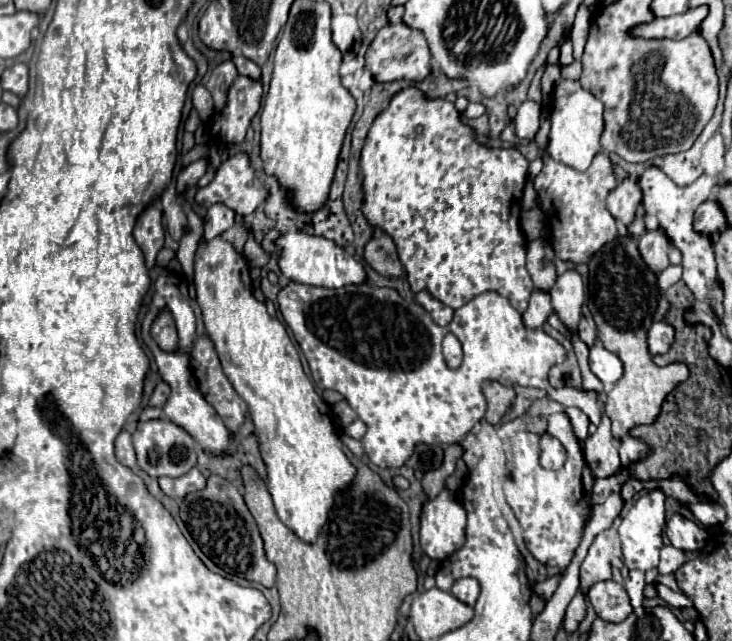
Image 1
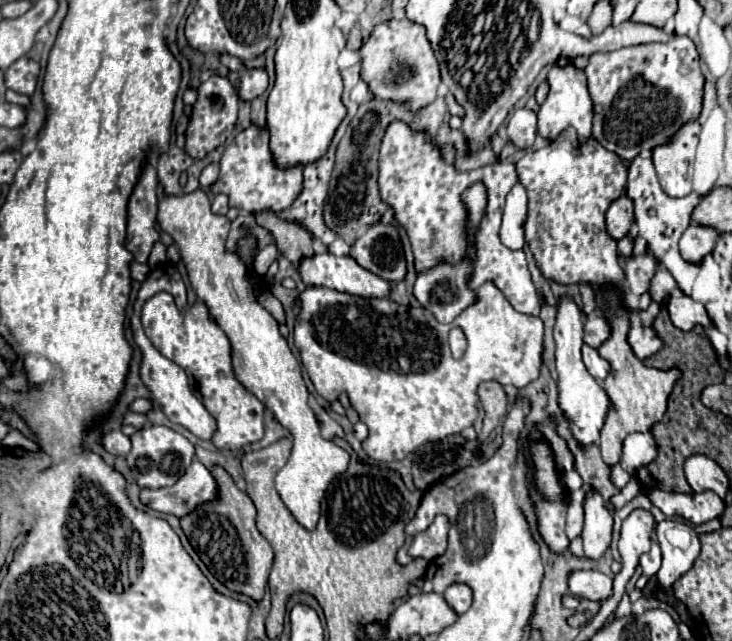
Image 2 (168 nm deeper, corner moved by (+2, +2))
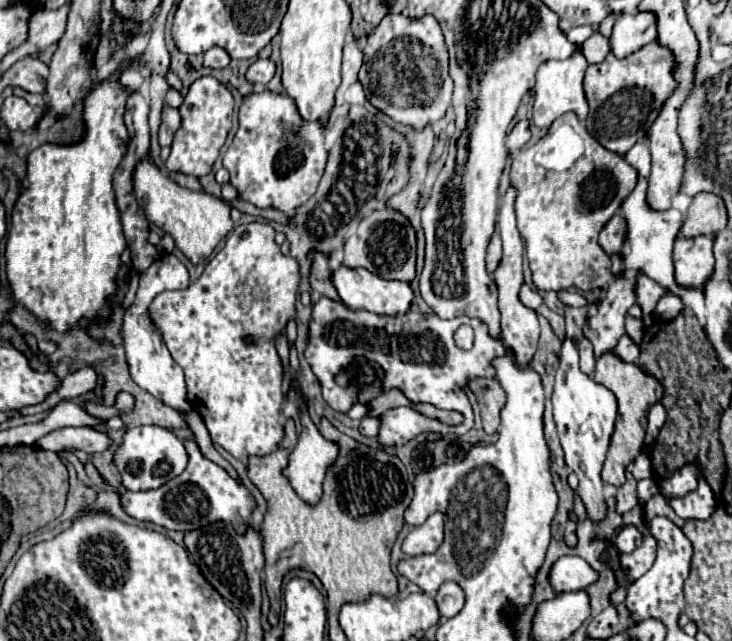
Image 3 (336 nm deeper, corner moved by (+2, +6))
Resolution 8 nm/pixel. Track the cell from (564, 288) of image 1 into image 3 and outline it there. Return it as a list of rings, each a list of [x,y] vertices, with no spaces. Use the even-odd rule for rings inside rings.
[[[565,338],[561,350],[561,364],[555,374],[555,392],[553,392],[553,414],[559,432],[561,446],[565,450],[567,466],[577,474],[579,488],[577,494],[587,506],[587,514],[593,520],[601,520],[605,516],[605,498],[603,498],[603,482],[601,468],[605,462],[605,454],[609,448],[609,440],[613,434],[615,418],[617,418],[617,400],[605,386],[593,382],[587,374],[579,370],[579,354],[575,342]]]

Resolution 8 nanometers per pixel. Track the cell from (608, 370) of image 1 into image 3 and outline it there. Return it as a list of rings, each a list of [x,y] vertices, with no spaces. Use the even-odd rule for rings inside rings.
[[[581,338],[579,344],[577,344],[577,350],[579,350],[579,358],[581,358],[581,370],[585,374],[593,374],[595,370],[595,356],[593,356],[593,346],[587,338]]]

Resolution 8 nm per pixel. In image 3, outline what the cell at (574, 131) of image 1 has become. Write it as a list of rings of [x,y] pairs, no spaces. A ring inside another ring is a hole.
[[[575,50],[571,58],[567,60],[547,60],[537,70],[537,82],[535,82],[535,102],[533,102],[533,122],[537,128],[549,128],[555,118],[559,118],[565,112],[575,112],[579,120],[585,120],[589,114],[589,106],[583,92],[583,76],[587,70],[587,60],[581,54],[581,50]]]

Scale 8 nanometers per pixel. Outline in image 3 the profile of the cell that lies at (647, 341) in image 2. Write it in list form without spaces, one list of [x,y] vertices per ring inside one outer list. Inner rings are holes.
[[[627,334],[617,342],[617,346],[613,348],[613,354],[619,356],[623,362],[631,362],[631,364],[639,362],[639,346],[635,346]]]

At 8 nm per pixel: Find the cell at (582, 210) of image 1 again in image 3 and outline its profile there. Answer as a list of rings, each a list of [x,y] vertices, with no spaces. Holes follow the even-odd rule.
[[[575,114],[559,116],[549,132],[531,148],[523,148],[511,164],[511,186],[517,190],[515,214],[517,230],[525,240],[529,268],[533,272],[533,284],[537,290],[593,290],[603,288],[613,280],[611,260],[597,244],[597,236],[613,214],[621,208],[625,198],[637,184],[637,170],[619,154],[603,148],[583,124],[571,120]]]

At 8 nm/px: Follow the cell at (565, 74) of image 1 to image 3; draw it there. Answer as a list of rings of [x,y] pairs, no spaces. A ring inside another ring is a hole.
[[[595,30],[593,36],[583,42],[581,52],[583,52],[583,56],[587,58],[589,64],[599,64],[599,62],[607,56],[607,52],[609,52],[609,40],[603,38],[603,36]]]

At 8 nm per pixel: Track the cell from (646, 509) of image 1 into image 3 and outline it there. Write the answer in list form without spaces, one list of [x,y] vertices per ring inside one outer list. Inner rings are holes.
[[[623,526],[623,530],[617,534],[617,538],[615,538],[615,546],[617,546],[617,552],[619,554],[629,554],[629,552],[633,552],[639,544],[641,544],[641,540],[643,540],[643,536],[641,536],[641,532],[637,530],[637,528],[633,528],[633,526]]]

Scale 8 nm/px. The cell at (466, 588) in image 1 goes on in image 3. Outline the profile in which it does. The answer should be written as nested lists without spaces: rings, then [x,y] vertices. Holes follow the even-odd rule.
[[[443,582],[435,594],[435,604],[437,604],[441,616],[453,618],[455,614],[461,612],[461,608],[465,604],[465,594],[455,582]]]

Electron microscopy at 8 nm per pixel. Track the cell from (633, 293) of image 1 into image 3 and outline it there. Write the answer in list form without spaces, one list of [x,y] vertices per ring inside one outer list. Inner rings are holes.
[[[613,352],[603,354],[597,360],[593,380],[597,384],[605,386],[607,390],[611,390],[617,398],[617,404],[619,404],[615,432],[611,436],[611,444],[609,444],[609,452],[607,452],[607,460],[605,460],[601,478],[605,484],[623,486],[625,484],[625,468],[641,454],[643,438],[645,438],[645,430],[647,430],[647,414],[649,414],[649,408],[661,400],[663,386],[653,376],[645,374],[639,366],[627,364],[627,362],[617,362],[617,358],[613,358]]]

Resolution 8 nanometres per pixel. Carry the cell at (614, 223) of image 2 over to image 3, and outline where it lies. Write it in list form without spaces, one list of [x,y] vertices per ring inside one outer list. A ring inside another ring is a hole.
[[[615,214],[599,234],[599,246],[609,254],[619,254],[625,242],[625,220]]]

